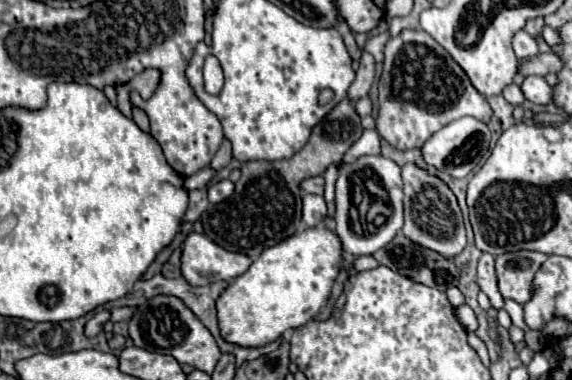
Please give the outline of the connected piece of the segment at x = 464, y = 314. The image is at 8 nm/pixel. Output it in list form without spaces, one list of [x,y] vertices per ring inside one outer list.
[[[464,303],[460,307],[456,307],[456,315],[458,315],[458,321],[468,329],[468,331],[474,331],[478,327],[478,321],[474,317],[474,311]]]

